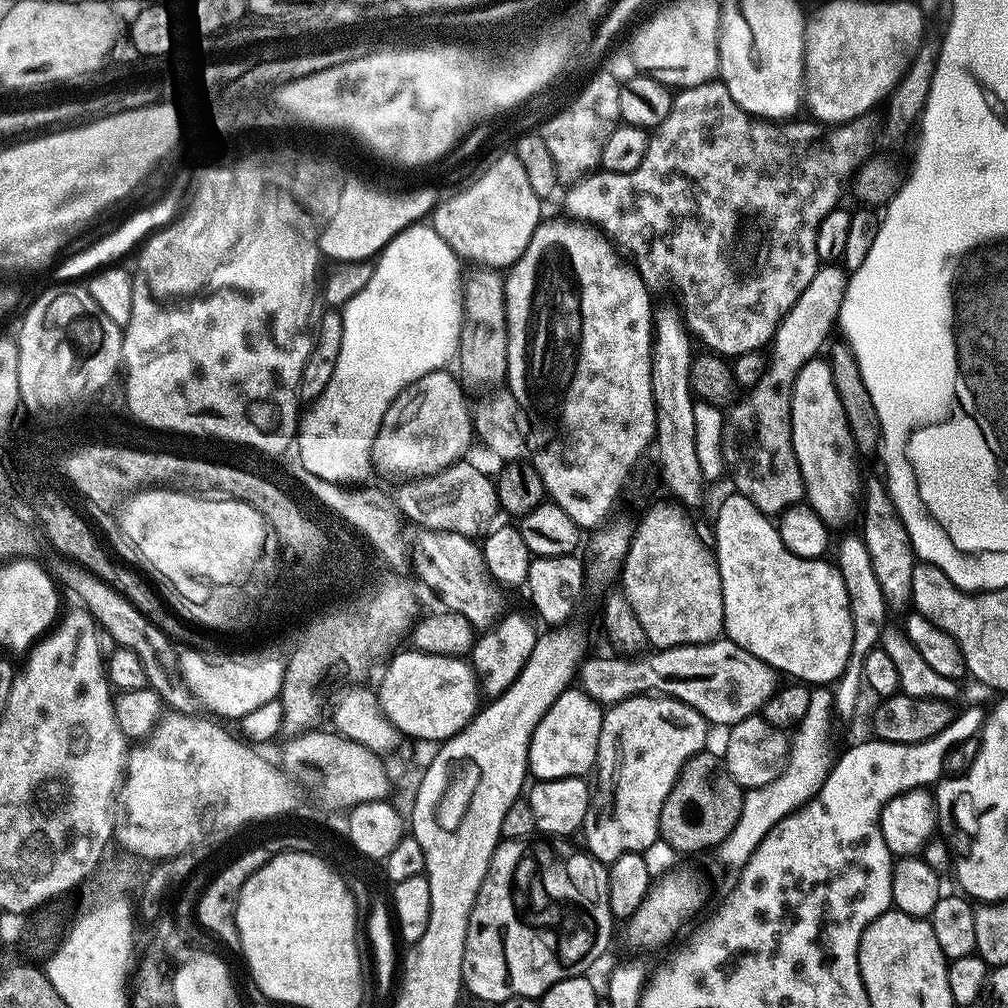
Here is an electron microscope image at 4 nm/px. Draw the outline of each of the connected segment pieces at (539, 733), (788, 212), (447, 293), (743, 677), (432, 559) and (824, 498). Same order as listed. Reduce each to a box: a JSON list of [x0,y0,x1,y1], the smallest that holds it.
[[528,687,605,780],[564,82,872,358],[301,222,464,484],[582,638,778,726],[410,530,497,626],[792,359,862,526]]

